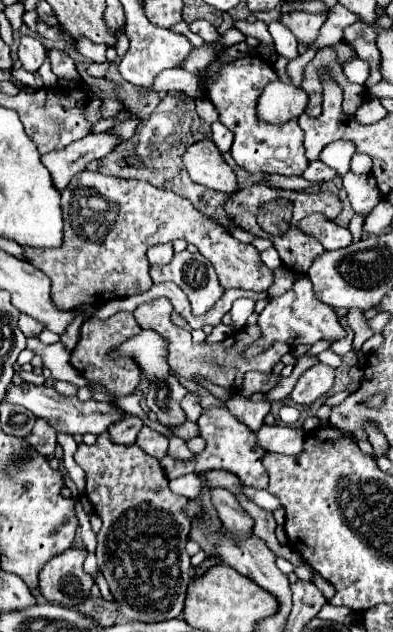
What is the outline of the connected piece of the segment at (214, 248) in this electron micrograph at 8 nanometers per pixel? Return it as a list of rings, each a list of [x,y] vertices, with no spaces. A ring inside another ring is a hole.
[[[80,172],[62,190],[64,212],[64,244],[56,250],[24,248],[26,258],[52,280],[52,302],[58,310],[68,312],[82,304],[100,306],[114,298],[140,294],[150,290],[146,250],[154,244],[182,238],[194,244],[206,256],[224,288],[244,288],[252,292],[266,292],[274,282],[274,272],[264,266],[260,252],[252,244],[242,244],[230,232],[200,216],[200,212],[174,192],[154,188],[140,180],[112,178],[98,172]],[[88,194],[100,196],[106,206],[102,210],[88,208]]]

